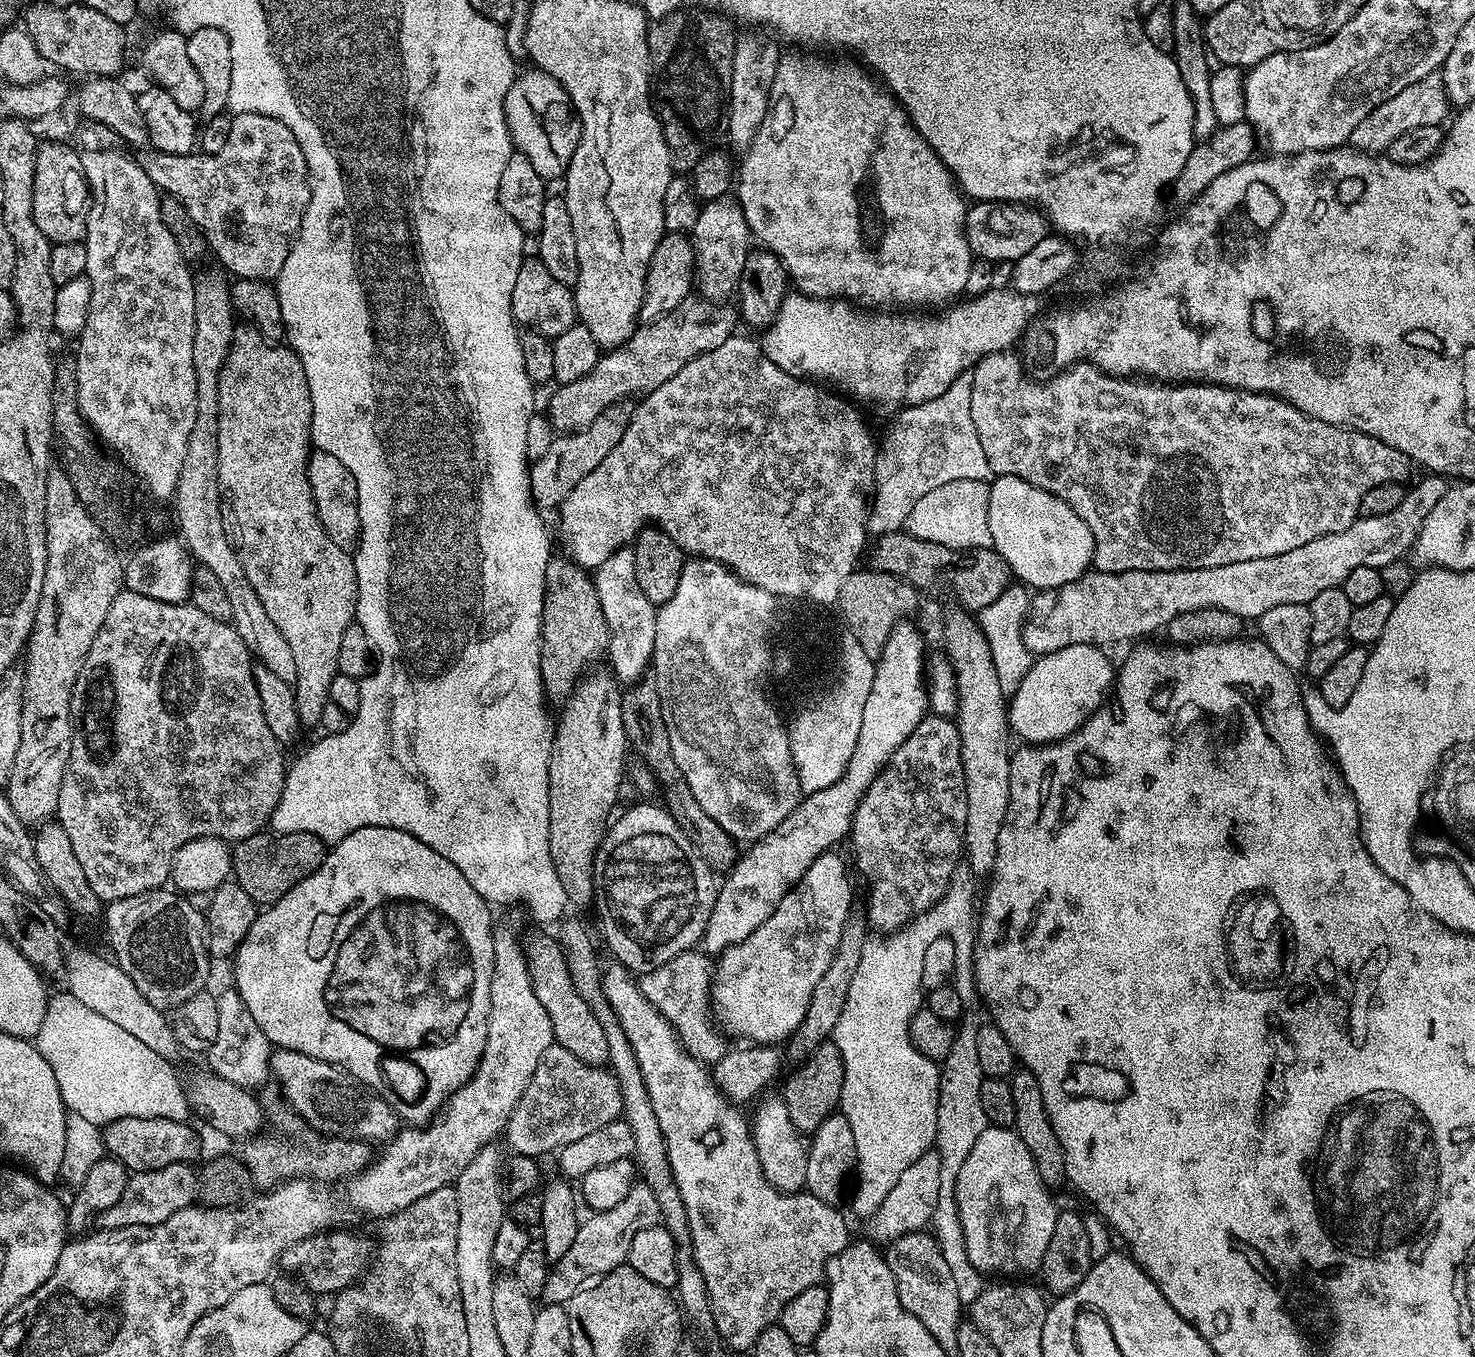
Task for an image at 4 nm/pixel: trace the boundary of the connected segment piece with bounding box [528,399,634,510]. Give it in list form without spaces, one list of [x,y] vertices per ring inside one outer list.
[[[631,399],[619,400],[617,404],[612,404],[590,426],[579,428],[576,432],[565,432],[557,435],[550,443],[550,448],[537,460],[531,461],[528,470],[528,485],[532,491],[532,503],[537,509],[544,508],[559,509],[564,503],[564,499],[590,474],[590,470],[595,470],[602,463],[602,458],[622,442],[622,434],[626,432],[626,426],[632,421],[634,404]]]

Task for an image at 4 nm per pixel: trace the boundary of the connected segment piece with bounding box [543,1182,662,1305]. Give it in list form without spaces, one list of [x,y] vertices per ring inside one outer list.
[[[643,1182],[633,1186],[630,1194],[626,1194],[626,1198],[618,1202],[618,1206],[591,1213],[587,1218],[581,1219],[580,1229],[578,1234],[574,1234],[574,1243],[570,1245],[570,1250],[566,1250],[566,1254],[562,1254],[562,1258],[551,1265],[543,1294],[543,1299],[549,1304],[567,1305],[568,1299],[581,1286],[621,1267],[627,1261],[634,1234],[638,1234],[638,1230],[660,1224],[662,1220],[658,1198],[654,1196],[654,1190]]]

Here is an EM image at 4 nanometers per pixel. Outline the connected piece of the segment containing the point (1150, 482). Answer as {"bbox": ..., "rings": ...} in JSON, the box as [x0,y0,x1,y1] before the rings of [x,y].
{"bbox":[970,350,1414,572],"rings":[[[1012,350],[992,352],[975,364],[971,369],[972,389],[970,390],[970,418],[974,418],[974,430],[978,430],[978,438],[982,442],[982,451],[986,454],[986,462],[990,462],[990,470],[996,476],[1017,476],[1066,502],[1088,526],[1094,534],[1096,543],[1095,571],[1125,572],[1126,570],[1178,570],[1179,568],[1213,568],[1214,566],[1230,566],[1230,562],[1250,562],[1254,558],[1274,558],[1278,554],[1286,554],[1286,550],[1298,550],[1298,546],[1306,546],[1306,542],[1314,542],[1314,538],[1322,538],[1326,534],[1338,534],[1346,530],[1361,515],[1360,503],[1366,498],[1366,490],[1374,490],[1374,486],[1383,484],[1399,484],[1407,481],[1407,476],[1414,471],[1414,465],[1402,450],[1394,450],[1394,446],[1386,446],[1386,442],[1378,442],[1370,434],[1356,432],[1353,428],[1343,428],[1330,422],[1322,422],[1318,418],[1308,416],[1298,410],[1293,404],[1288,404],[1279,396],[1268,396],[1265,392],[1244,392],[1241,388],[1225,388],[1223,384],[1207,382],[1149,382],[1144,378],[1125,378],[1109,376],[1097,364],[1081,362],[1052,374],[1049,380],[1028,380],[1024,373],[1024,364],[1015,356]]]}

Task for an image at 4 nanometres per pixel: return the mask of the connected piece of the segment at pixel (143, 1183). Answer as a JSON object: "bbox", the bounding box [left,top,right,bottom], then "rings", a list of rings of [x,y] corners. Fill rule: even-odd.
{"bbox":[98,1163,200,1229],"rings":[[[191,1163],[171,1164],[158,1170],[131,1173],[126,1190],[114,1206],[110,1206],[100,1217],[98,1224],[101,1229],[125,1228],[141,1224],[154,1226],[158,1222],[166,1222],[170,1214],[178,1214],[178,1210],[191,1208],[197,1203],[200,1190],[200,1178],[197,1169]]]}

